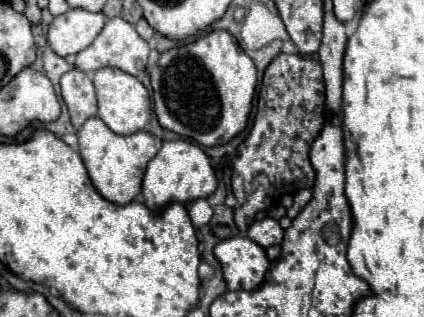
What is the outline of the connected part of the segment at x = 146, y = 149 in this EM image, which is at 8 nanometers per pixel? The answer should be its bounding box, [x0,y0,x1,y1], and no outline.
[78,117,158,205]

